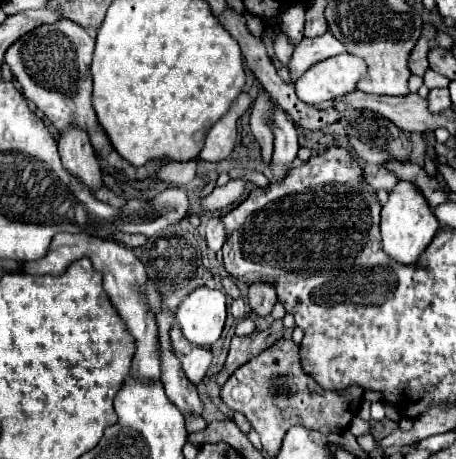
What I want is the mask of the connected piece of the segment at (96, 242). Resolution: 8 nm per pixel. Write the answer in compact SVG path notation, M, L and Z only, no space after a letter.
M58 233L52 239L48 255L44 259L26 263L24 269L28 269L28 273L34 273L34 275L44 275L44 273L60 275L60 273L66 271L66 267L72 261L78 261L82 257L88 257L94 263L94 267L98 271L102 271L102 275L104 275L104 291L108 293L108 299L112 301L112 305L116 307L118 315L122 317L128 335L134 339L134 347L136 349L134 349L134 355L132 355L130 377L134 381L160 381L160 377L162 377L160 343L158 343L156 317L150 311L148 295L146 295L148 275L146 275L146 267L142 265L142 261L130 249L126 249L124 245L120 245L116 241L92 237L92 235L86 235L86 233L80 233L80 235Z

